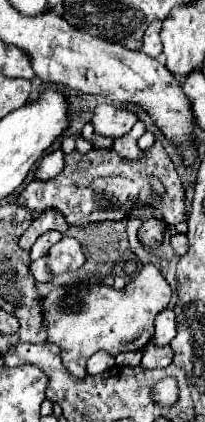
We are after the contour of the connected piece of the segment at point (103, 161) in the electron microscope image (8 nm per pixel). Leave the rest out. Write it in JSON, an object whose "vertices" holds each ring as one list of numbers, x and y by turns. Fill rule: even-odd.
{"vertices":[[157,140,147,150,145,158,139,162,127,162,119,158,113,150,91,150,87,154,79,154,77,150,73,150,71,154,65,154,65,168,55,178,29,182,25,190,19,194,17,204,37,212,53,208,65,216,67,224,85,226,89,222,99,222,99,220,121,220,127,216,129,204,133,206,135,202,153,202,153,206,161,210,163,220,169,226,175,226,187,220,183,198,185,198,183,184,177,176,175,164,171,162,163,144],[151,174,155,174,165,184,163,198,159,198,151,190,149,186]]}

